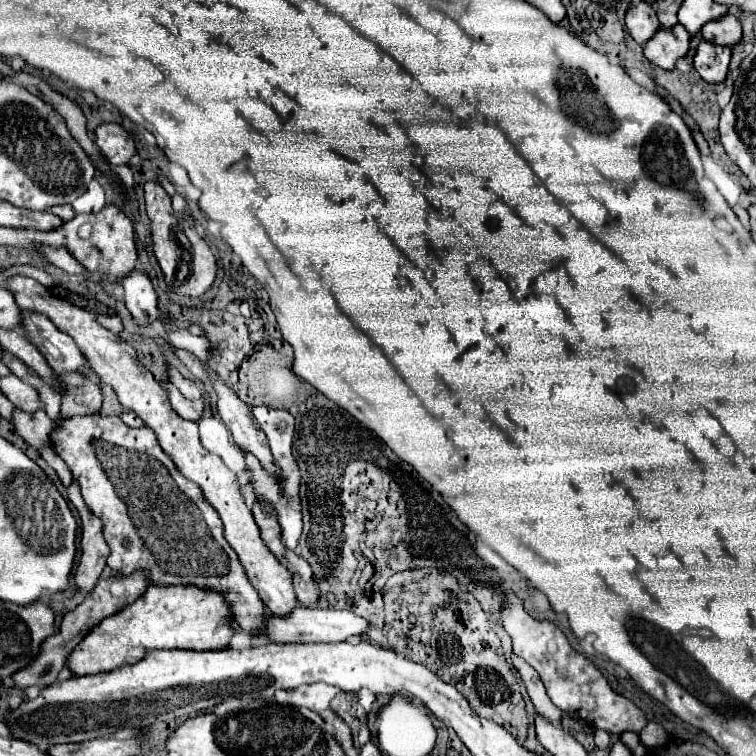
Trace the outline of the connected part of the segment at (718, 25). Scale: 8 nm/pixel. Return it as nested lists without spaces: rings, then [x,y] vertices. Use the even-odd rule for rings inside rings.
[[[727,13],[717,21],[709,21],[709,25],[701,29],[701,35],[711,43],[731,47],[741,39],[741,23],[733,13]]]

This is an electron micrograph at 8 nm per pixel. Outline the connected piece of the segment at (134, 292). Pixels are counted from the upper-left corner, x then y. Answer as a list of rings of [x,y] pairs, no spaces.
[[[135,267],[127,277],[121,279],[121,285],[125,289],[125,305],[135,321],[141,325],[153,321],[157,317],[157,293],[151,277],[141,267]]]

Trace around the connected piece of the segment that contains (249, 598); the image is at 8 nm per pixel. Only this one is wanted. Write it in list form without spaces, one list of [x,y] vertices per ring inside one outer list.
[[[85,415],[59,421],[49,437],[55,453],[67,463],[73,479],[79,483],[87,509],[103,521],[103,537],[111,549],[107,565],[115,573],[127,577],[135,571],[143,571],[153,585],[193,585],[221,593],[241,627],[247,633],[257,635],[263,623],[265,605],[249,583],[243,565],[237,559],[237,553],[225,541],[217,511],[207,503],[197,483],[177,473],[173,461],[169,461],[163,449],[159,449],[159,443],[151,429],[127,427],[117,415]]]

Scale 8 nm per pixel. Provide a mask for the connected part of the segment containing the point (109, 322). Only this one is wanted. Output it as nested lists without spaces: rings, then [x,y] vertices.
[[[97,315],[97,321],[99,321],[105,329],[113,331],[115,335],[121,335],[121,333],[125,331],[123,321],[121,321],[121,317],[117,317],[117,315]]]

